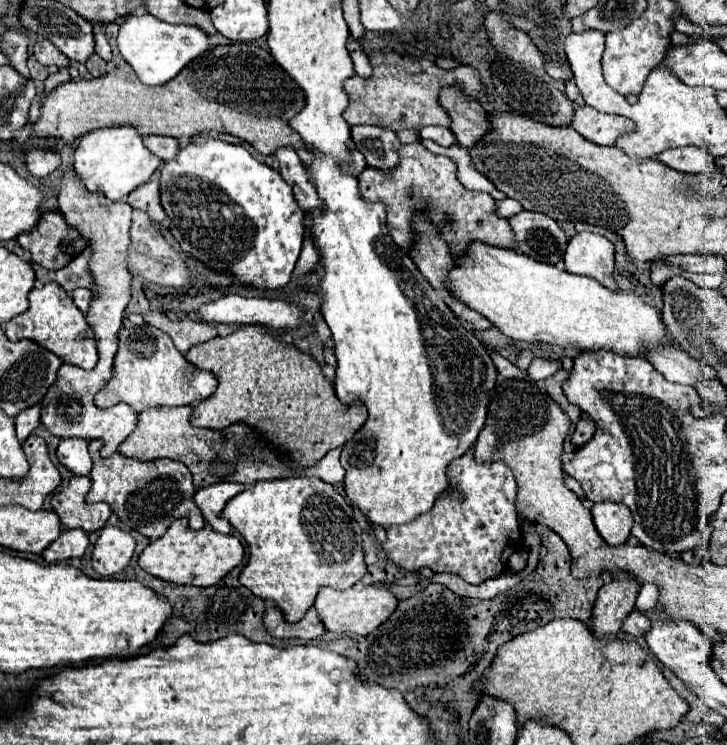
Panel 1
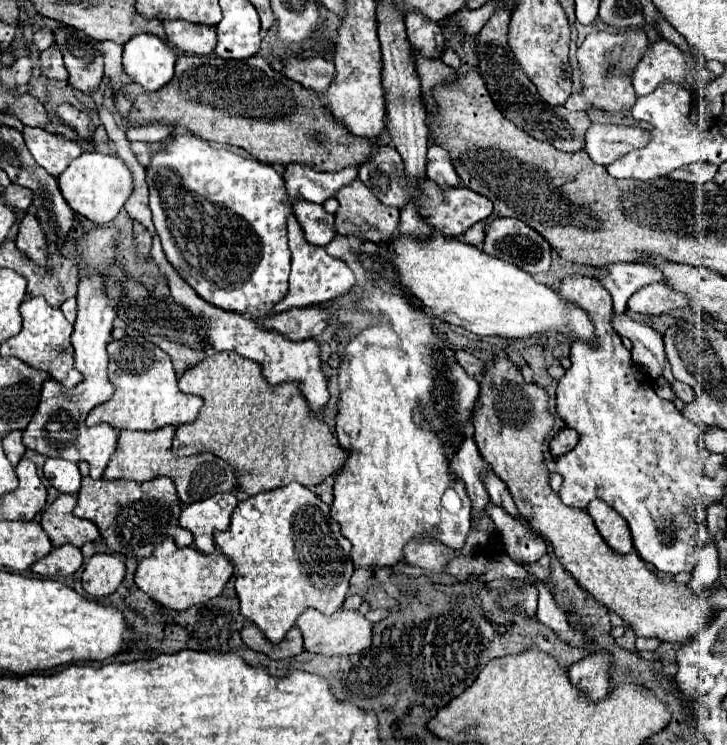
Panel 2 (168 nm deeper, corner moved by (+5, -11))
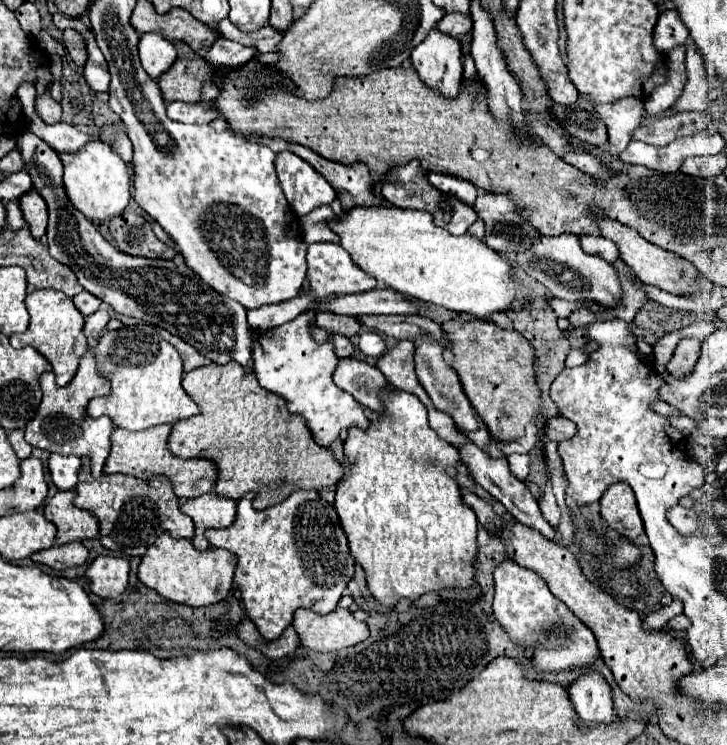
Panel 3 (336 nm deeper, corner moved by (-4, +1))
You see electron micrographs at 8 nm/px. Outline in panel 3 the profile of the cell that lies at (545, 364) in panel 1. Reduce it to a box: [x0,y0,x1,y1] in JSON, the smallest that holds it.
[566,350,588,368]

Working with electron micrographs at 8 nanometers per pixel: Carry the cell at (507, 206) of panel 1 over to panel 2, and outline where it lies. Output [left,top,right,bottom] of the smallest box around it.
[463,216,493,244]

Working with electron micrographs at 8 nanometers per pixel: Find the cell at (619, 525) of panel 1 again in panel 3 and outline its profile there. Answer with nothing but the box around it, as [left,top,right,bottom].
[600,482,644,540]

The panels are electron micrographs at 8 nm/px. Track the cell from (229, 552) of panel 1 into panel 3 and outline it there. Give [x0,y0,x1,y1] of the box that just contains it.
[138,532,236,608]

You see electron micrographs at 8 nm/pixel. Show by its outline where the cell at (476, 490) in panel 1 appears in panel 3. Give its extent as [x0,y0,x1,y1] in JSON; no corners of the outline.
[414,336,480,430]

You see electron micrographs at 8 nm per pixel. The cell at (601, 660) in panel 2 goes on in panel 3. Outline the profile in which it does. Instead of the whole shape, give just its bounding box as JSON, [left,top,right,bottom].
[568,674,614,724]

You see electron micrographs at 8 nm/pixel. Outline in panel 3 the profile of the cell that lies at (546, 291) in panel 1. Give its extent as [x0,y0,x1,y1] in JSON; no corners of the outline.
[330,206,522,318]

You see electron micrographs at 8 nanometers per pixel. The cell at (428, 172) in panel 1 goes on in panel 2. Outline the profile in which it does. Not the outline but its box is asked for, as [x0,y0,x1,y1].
[335,180,399,246]

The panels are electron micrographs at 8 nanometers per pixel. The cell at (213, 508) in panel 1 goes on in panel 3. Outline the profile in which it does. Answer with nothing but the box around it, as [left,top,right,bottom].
[180,492,236,550]

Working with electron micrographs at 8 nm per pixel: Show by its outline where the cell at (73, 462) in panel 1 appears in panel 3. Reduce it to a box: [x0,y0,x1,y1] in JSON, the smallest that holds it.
[48,454,80,490]

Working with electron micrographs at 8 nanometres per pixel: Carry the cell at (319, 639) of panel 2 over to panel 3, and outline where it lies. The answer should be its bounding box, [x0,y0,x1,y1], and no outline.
[294,608,368,652]

